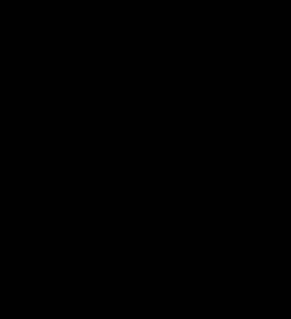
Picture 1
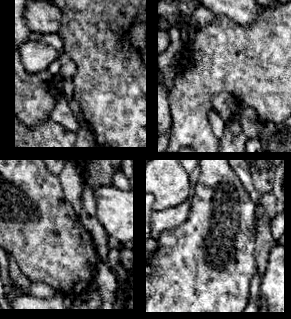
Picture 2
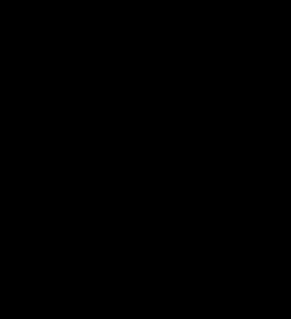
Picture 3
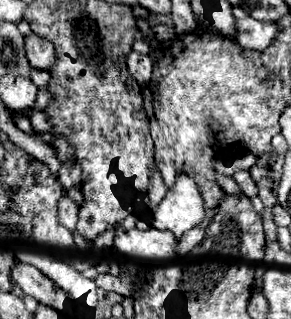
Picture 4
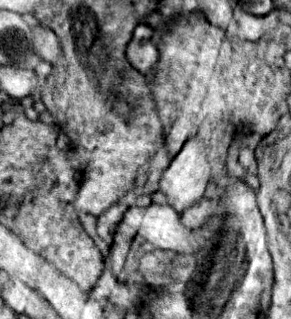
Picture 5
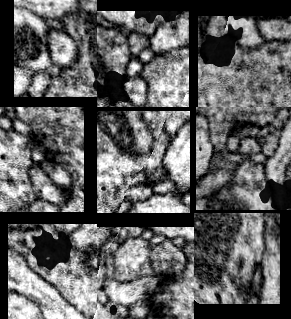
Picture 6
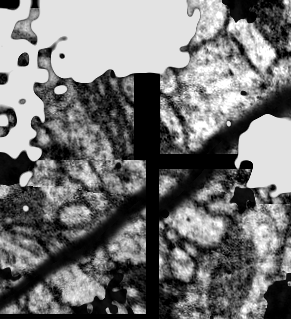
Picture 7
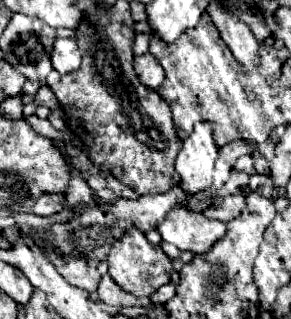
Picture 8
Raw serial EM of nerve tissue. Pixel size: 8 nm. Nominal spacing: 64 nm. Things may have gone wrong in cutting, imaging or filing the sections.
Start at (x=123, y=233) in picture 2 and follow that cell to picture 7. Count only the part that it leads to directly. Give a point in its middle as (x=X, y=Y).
(x=183, y=216)

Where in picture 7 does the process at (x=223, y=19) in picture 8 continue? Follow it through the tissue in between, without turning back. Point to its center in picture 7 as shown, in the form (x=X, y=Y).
(x=260, y=53)

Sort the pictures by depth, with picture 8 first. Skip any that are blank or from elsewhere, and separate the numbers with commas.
8, 7, 6, 5, 4, 2

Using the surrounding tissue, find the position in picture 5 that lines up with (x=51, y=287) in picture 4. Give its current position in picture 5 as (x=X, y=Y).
(x=46, y=309)

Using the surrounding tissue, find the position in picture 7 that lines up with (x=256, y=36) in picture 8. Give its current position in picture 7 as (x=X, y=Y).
(x=278, y=54)

